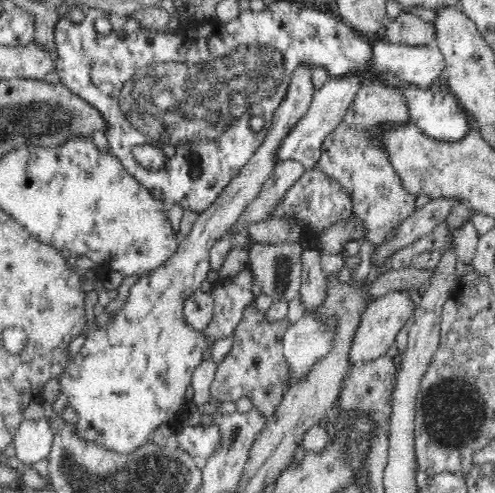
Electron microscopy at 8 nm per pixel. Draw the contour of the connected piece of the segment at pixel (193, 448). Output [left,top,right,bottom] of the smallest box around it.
[173,425,221,457]

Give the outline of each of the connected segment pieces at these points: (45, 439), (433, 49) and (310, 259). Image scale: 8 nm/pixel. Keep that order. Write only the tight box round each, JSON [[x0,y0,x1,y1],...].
[[14,418,54,464],[370,39,446,89],[299,248,326,312]]

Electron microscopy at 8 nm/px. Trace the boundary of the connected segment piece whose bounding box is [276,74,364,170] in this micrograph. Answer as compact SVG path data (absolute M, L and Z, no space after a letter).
M352 74L352 76L342 76L342 78L330 77L322 88L318 88L313 94L308 112L294 124L294 128L286 134L286 138L278 146L276 164L280 161L294 159L302 163L305 170L317 168L322 141L342 122L344 113L355 99L362 84L364 84L363 78L359 74Z

